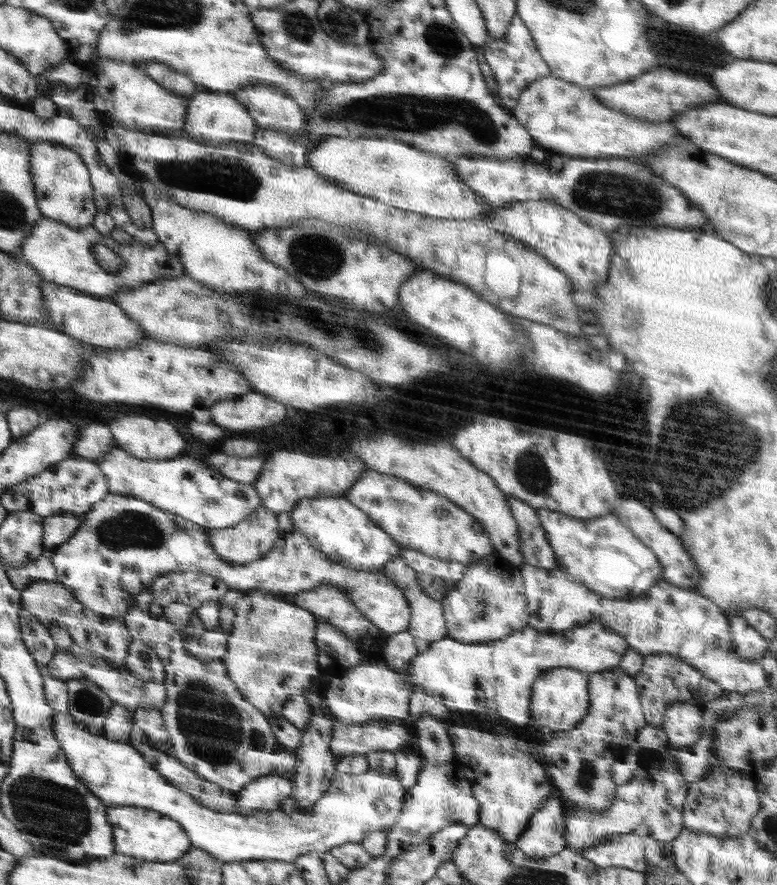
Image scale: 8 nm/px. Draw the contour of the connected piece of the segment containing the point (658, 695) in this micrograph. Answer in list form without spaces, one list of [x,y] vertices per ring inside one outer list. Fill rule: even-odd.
[[[674,654],[643,655],[643,660],[644,666],[634,676],[634,680],[647,725],[662,728],[664,713],[667,712],[668,706],[675,703],[694,701],[693,704],[703,709],[708,702],[726,695],[726,691],[718,686],[716,682],[704,677],[704,674],[684,663]]]

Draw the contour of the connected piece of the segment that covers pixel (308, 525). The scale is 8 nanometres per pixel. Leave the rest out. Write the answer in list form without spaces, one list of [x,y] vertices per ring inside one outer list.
[[[345,496],[301,498],[289,511],[293,530],[303,532],[308,542],[323,551],[332,562],[354,570],[382,572],[387,562],[400,557],[402,549],[395,543],[395,539]]]

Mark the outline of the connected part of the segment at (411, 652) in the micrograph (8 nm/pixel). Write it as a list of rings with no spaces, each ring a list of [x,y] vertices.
[[[409,629],[389,635],[383,651],[383,659],[392,671],[404,675],[408,671],[408,664],[420,652],[415,636]]]

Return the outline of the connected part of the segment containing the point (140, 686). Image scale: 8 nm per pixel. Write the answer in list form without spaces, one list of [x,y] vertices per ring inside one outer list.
[[[78,648],[78,654],[76,654],[76,650],[57,649],[54,653],[54,658],[50,660],[48,667],[46,667],[46,672],[44,671],[43,673],[45,676],[50,675],[65,682],[70,679],[86,678],[100,687],[112,700],[113,704],[118,704],[132,714],[138,711],[142,705],[152,705],[152,707],[158,707],[161,710],[167,698],[164,684],[140,682],[126,668],[114,668],[106,660],[100,660],[98,654],[94,654],[90,650],[86,652],[82,648]]]

